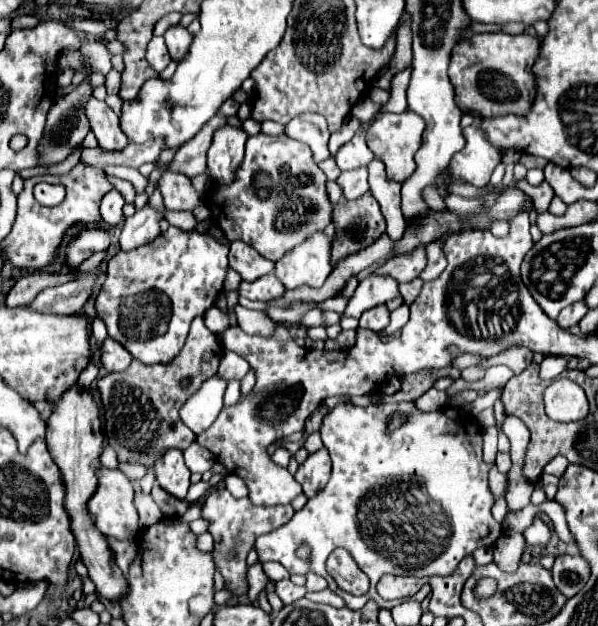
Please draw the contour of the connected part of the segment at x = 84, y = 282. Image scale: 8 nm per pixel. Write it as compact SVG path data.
M86 273L62 287L44 289L36 297L36 301L32 301L32 307L38 309L40 313L60 313L60 315L78 313L84 307L84 303L92 297L96 281L98 281L96 275Z

